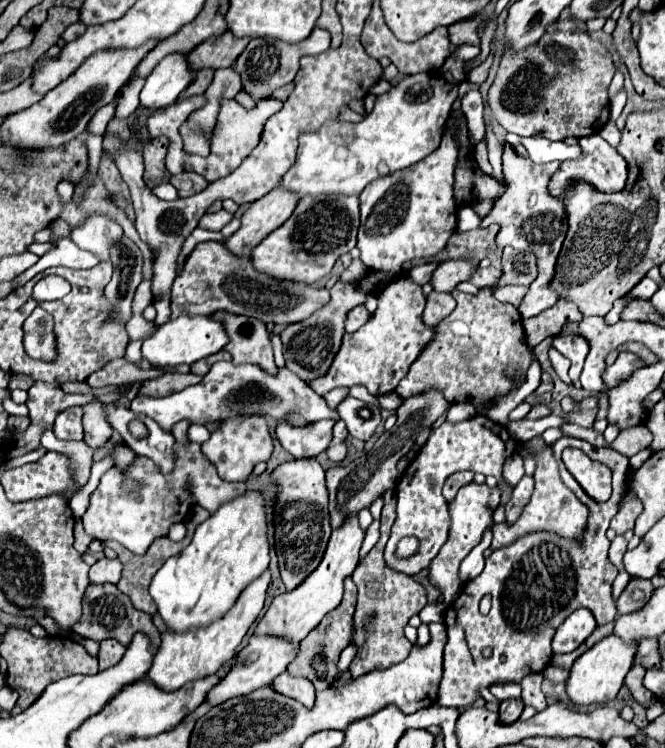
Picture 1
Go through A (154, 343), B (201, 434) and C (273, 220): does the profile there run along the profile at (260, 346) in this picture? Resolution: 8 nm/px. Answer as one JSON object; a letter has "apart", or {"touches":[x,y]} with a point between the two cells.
{"A":{"touches":[223,327]},"B":"apart","C":"apart"}

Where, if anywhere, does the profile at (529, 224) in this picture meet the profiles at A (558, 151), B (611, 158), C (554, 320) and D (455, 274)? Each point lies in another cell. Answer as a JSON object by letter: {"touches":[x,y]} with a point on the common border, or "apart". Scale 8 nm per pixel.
{"A":{"touches":[543,163]},"B":{"touches":[549,182]},"C":{"touches":[543,310]},"D":"apart"}

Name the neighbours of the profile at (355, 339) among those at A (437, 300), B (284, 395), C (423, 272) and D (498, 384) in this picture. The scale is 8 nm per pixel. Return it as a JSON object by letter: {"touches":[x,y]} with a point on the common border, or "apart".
{"A":{"touches":[422,315]},"B":{"touches":[314,391]},"C":{"touches":[412,280]},"D":{"touches":[417,358]}}

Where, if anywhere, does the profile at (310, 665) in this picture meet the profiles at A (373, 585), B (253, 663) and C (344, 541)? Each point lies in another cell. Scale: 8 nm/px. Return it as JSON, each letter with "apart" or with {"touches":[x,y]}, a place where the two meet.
{"A":{"touches":[354,608]},"B":{"touches":[294,657]},"C":{"touches":[328,611]}}

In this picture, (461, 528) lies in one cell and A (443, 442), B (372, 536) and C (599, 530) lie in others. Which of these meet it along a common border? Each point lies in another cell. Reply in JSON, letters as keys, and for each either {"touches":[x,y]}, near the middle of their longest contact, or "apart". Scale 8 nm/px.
{"A":{"touches":[447,538]},"B":"apart","C":{"touches":[458,595]}}

